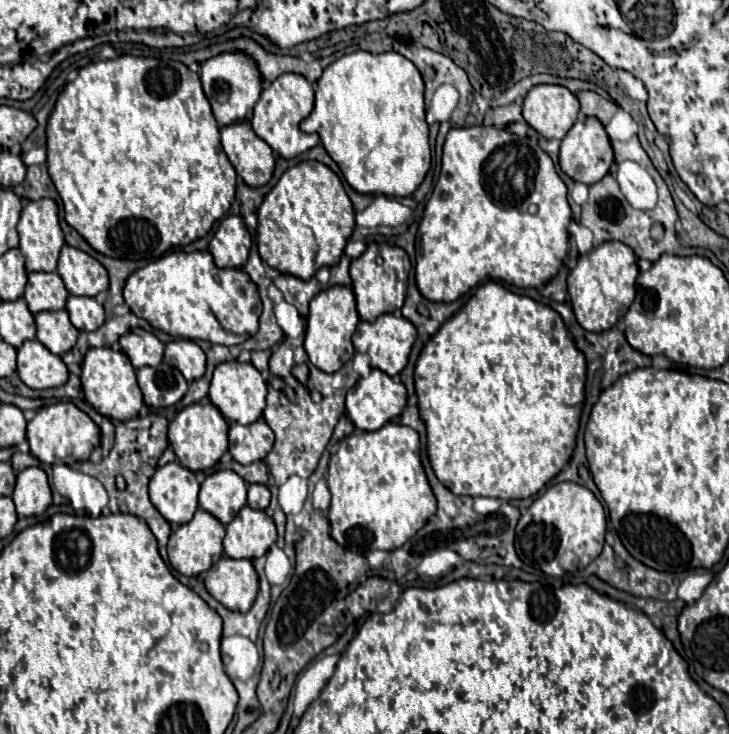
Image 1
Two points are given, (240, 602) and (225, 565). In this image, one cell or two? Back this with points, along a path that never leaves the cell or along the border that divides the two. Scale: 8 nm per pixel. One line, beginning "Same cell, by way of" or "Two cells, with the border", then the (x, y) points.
Same cell, by way of (232, 583)

